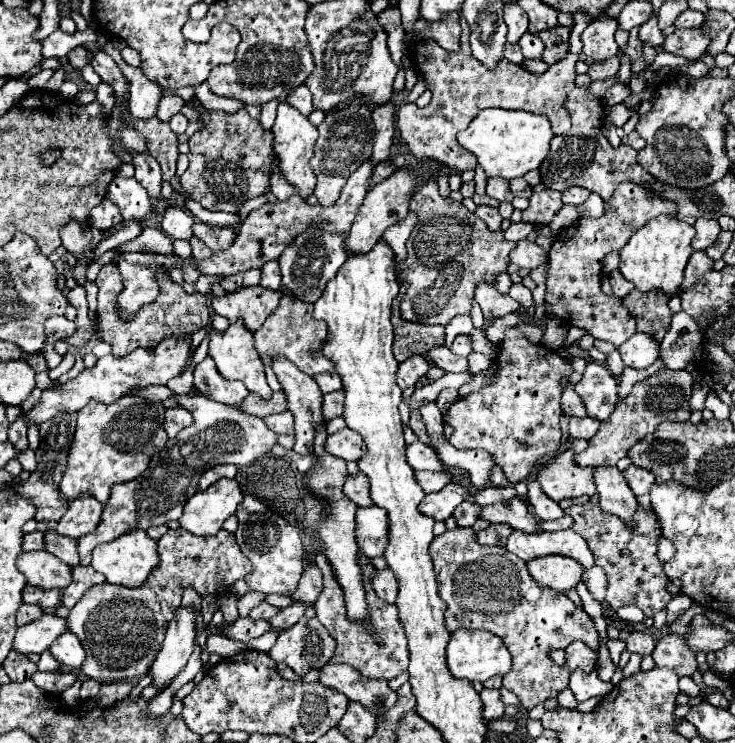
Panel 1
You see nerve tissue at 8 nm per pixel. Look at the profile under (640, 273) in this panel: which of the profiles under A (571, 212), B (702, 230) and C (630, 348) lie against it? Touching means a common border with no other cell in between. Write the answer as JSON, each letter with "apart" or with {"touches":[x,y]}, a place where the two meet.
{"A":"apart","B":{"touches":[693,238]},"C":"apart"}

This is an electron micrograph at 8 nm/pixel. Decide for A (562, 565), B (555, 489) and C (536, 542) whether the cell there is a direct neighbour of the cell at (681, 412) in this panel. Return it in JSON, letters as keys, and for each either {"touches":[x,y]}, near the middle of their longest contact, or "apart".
{"A":"apart","B":{"touches":[581,464]},"C":"apart"}

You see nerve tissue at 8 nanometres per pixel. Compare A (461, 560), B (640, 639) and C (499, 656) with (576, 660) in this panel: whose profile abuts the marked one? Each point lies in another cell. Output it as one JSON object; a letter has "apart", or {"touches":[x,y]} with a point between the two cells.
{"A":{"touches":[583,643]},"B":"apart","C":"apart"}

